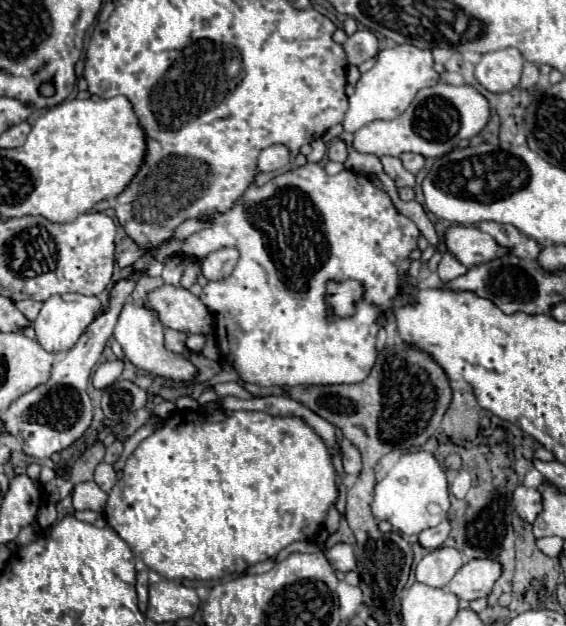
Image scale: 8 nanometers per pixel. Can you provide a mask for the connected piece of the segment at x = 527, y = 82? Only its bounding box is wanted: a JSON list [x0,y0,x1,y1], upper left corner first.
[520,63,538,89]

